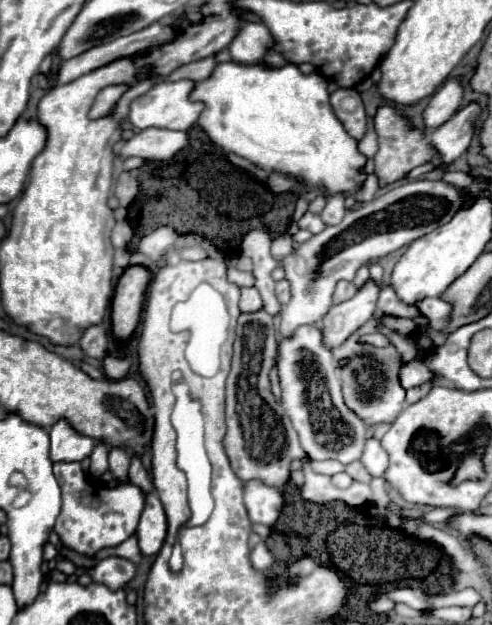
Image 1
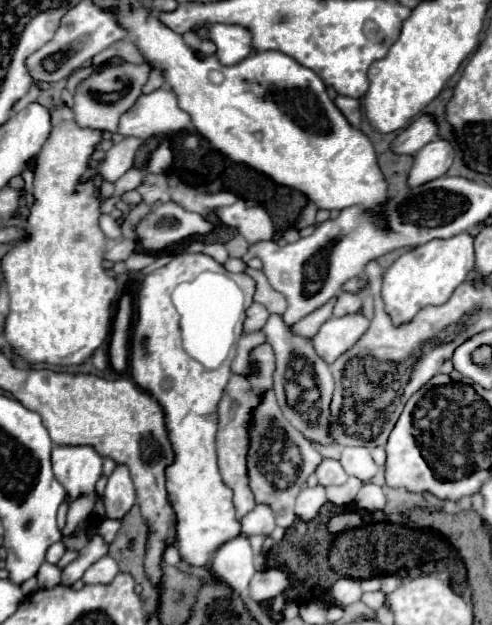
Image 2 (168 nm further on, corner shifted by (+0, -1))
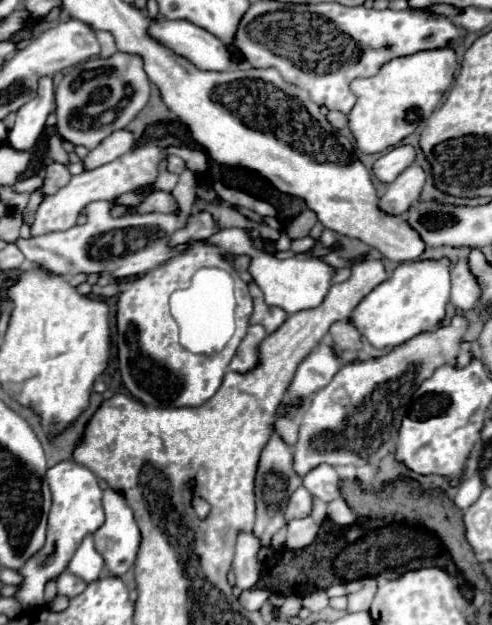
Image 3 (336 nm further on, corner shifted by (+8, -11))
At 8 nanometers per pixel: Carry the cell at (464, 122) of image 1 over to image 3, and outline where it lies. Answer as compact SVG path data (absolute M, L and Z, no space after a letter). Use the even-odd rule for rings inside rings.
M411 164L403 174L397 176L395 182L389 184L387 192L379 198L379 210L387 214L405 214L413 202L417 202L421 188L425 184L425 172Z

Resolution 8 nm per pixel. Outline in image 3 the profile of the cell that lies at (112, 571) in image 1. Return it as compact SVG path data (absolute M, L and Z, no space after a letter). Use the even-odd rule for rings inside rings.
M63 572L61 576L59 576L59 580L57 580L57 592L61 594L61 596L67 596L67 598L75 598L75 596L79 596L83 590L85 590L85 582L81 580L81 578L77 578L77 576L73 576L71 572Z

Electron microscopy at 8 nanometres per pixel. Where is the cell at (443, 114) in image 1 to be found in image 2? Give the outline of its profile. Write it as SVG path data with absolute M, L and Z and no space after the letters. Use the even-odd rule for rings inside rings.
M421 114L413 124L403 130L391 144L391 148L399 154L415 154L419 148L423 148L427 142L437 138L437 122L431 114Z

